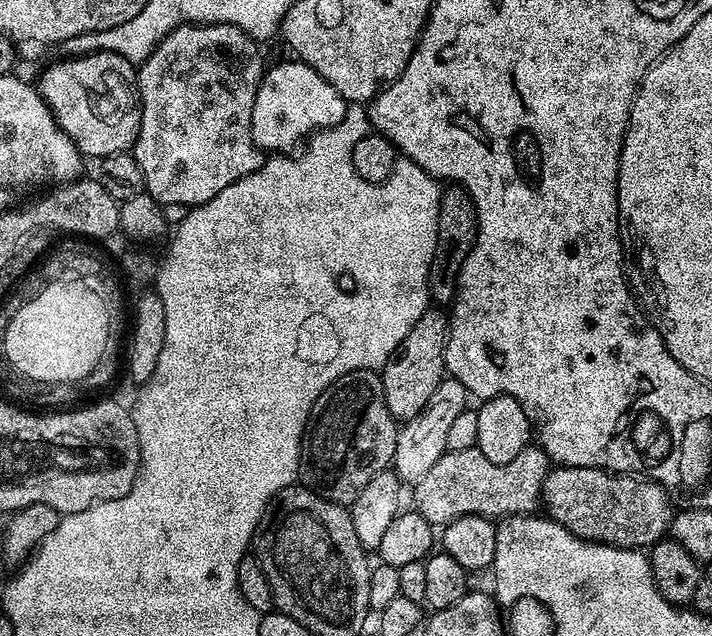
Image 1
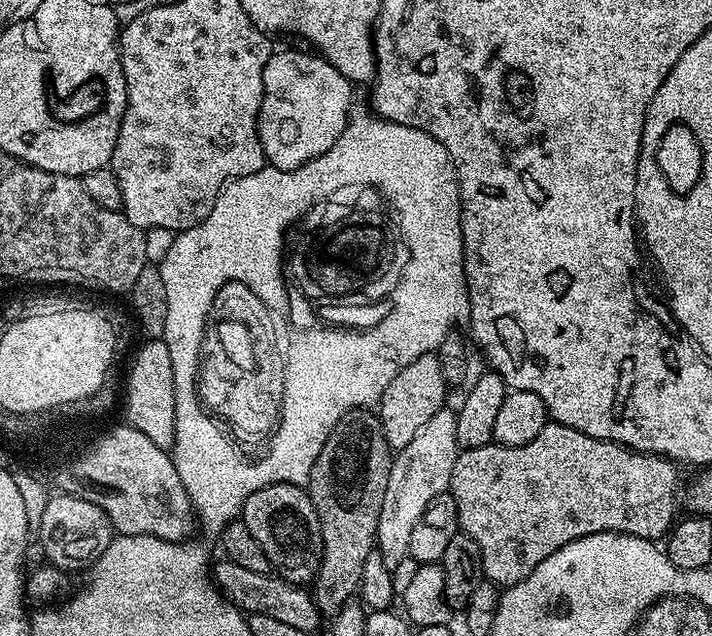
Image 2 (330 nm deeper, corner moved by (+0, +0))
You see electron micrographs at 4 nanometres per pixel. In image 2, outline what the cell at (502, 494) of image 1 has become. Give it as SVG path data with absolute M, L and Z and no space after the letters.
M549 422L544 425L542 430L538 430L538 438L534 438L534 442L526 442L526 446L511 448L493 442L486 446L463 449L454 462L450 494L456 503L456 522L459 531L474 538L474 542L478 542L478 550L482 554L481 573L491 583L497 586L507 586L525 580L534 570L534 566L538 566L538 562L546 562L546 558L550 558L550 554L554 554L554 550L562 550L562 546L566 546L583 536L599 532L621 532L627 536L637 536L643 540L663 541L677 519L676 504L678 508L678 493L682 488L682 480L680 484L680 476L676 471L678 471L677 465L673 461L664 459L663 456L647 452L633 452L632 449L626 448L622 444L615 444L613 440L590 438L590 434L582 434L582 430L574 430L565 424Z

